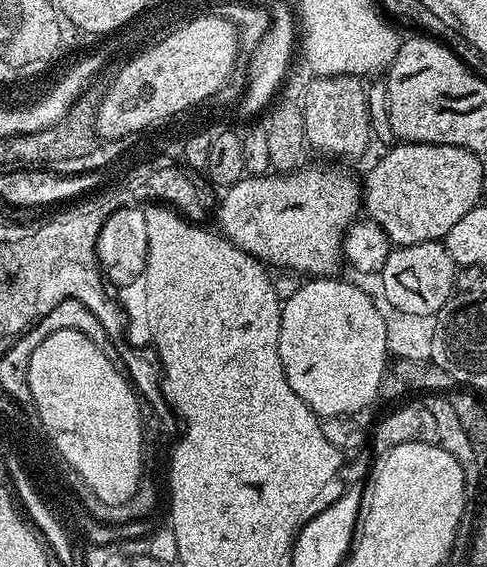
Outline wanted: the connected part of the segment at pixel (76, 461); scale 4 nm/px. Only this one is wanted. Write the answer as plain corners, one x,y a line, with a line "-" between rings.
60,331
54,332
50,336
46,336
46,340
42,340
42,344
38,344
38,348
34,348
34,352
28,361
28,396
37,410
37,418
43,424
46,432
49,434
50,440
54,442
58,450
62,452
62,456
66,460
70,460
70,468
75,468
78,476
86,479
86,484
91,484
90,492
100,494
100,499
108,502
120,502
123,498
128,498
128,494
132,494
132,485
134,484
134,471
140,467
140,407
135,393
128,394
128,386
130,390
130,382
127,377
120,378
121,371
119,369
112,370
112,366
108,362
104,362
105,355
98,352
93,339
85,338
80,332
74,334
61,334

